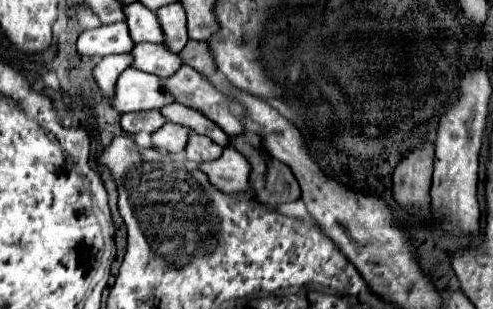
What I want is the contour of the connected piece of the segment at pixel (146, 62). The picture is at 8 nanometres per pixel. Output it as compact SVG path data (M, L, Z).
M137 43L129 55L133 57L133 69L153 73L161 79L173 75L181 67L181 59L175 53L169 53L163 45L155 43Z

